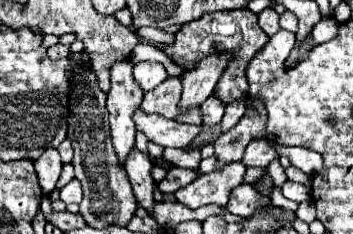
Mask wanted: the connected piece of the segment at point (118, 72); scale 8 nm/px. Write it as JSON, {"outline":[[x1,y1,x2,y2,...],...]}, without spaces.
{"outline":[[120,61,112,65,112,89,108,93,108,113,110,113,110,131,112,131,112,143,114,151,118,155,120,167,124,167,126,155,136,147,134,135,134,111,140,107,144,91,138,87,134,75,132,75,132,65,128,61]]}

